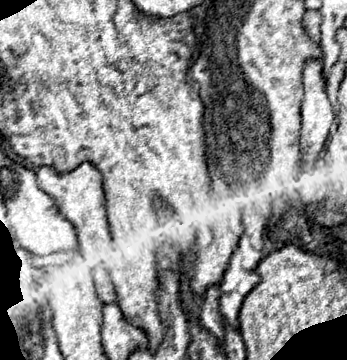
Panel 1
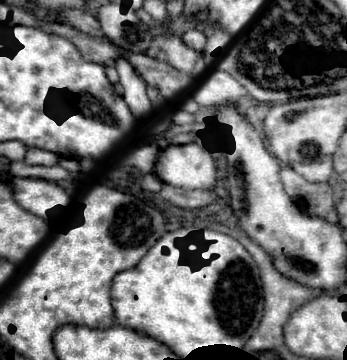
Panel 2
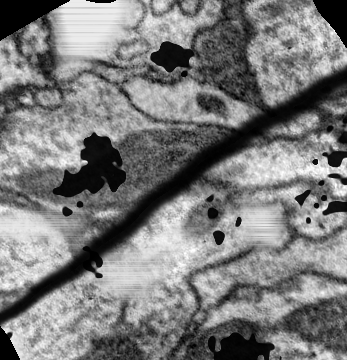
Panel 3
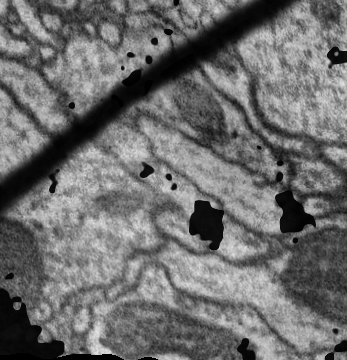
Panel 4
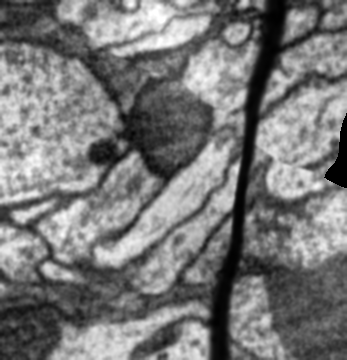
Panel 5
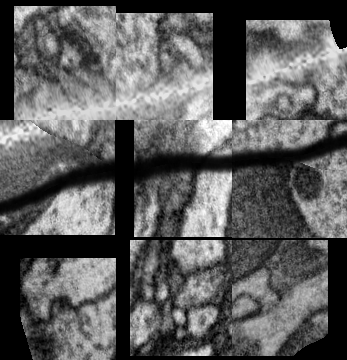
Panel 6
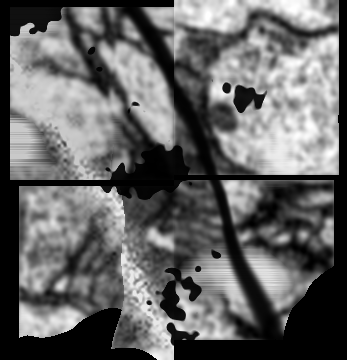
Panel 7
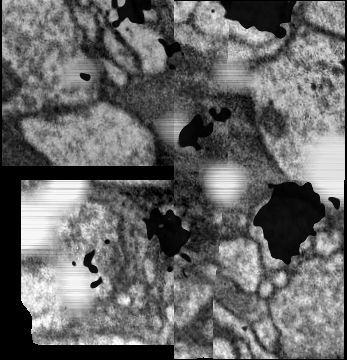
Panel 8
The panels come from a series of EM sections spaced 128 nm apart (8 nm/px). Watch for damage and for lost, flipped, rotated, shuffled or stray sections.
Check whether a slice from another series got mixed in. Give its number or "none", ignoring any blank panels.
2

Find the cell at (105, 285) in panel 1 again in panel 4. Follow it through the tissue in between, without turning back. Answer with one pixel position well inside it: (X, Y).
(170, 221)

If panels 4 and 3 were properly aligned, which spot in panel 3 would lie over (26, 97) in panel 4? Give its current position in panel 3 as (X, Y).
(17, 199)

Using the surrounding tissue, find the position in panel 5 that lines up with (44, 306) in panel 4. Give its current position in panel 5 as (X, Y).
(280, 354)

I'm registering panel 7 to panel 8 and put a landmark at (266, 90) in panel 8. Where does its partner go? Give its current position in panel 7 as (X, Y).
(213, 80)

